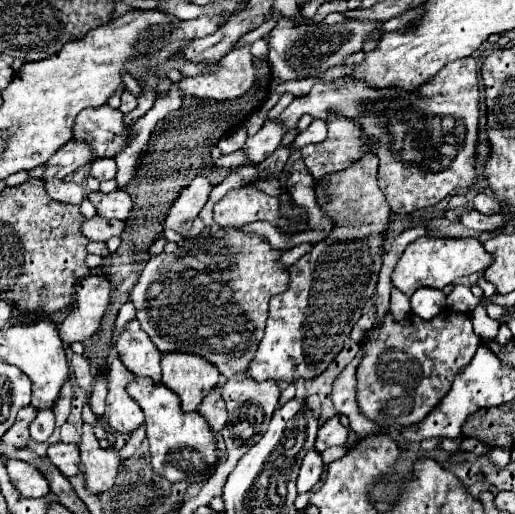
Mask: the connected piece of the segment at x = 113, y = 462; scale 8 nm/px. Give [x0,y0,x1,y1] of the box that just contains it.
[78,424,124,494]

